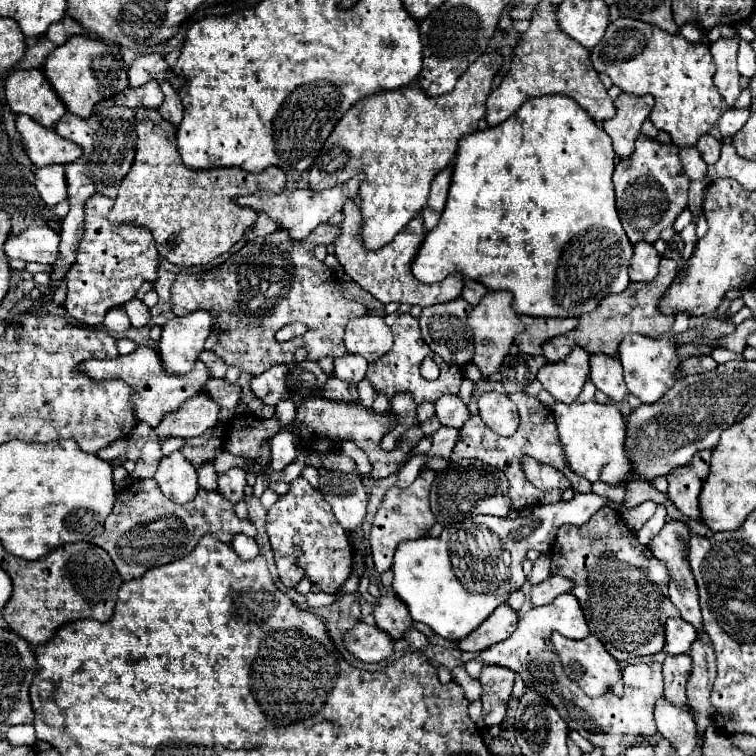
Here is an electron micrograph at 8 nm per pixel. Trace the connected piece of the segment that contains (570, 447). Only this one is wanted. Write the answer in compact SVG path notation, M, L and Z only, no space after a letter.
M555 403L555 423L559 429L559 441L563 445L565 463L571 471L593 481L609 485L621 485L631 475L631 463L625 451L625 419L617 405L589 403Z

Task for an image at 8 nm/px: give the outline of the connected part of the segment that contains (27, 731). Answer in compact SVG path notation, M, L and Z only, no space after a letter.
M15 725L9 729L7 733L7 739L13 747L19 747L19 745L27 745L27 747L33 747L35 745L35 729L33 725Z

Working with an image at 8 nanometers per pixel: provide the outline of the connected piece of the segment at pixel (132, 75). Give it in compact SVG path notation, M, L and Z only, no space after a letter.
M151 53L151 55L141 55L137 57L131 67L129 67L129 87L141 87L145 85L147 81L169 81L171 87L175 91L179 91L185 81L181 77L177 77L165 63L165 59L157 53Z

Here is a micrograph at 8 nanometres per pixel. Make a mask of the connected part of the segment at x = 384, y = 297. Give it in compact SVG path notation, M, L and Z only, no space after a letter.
M415 217L413 221L409 221L401 229L401 233L389 245L385 245L379 251L367 251L361 245L361 235L347 233L349 237L337 237L335 239L335 257L339 259L345 273L381 303L407 303L407 305L431 307L431 305L437 305L437 303L453 301L463 291L463 275L453 273L447 279L443 279L441 283L433 283L433 285L419 283L411 275L411 261L413 261L413 257L415 257L415 253L419 249L419 243L423 241L425 233L427 231L423 227L423 219Z

